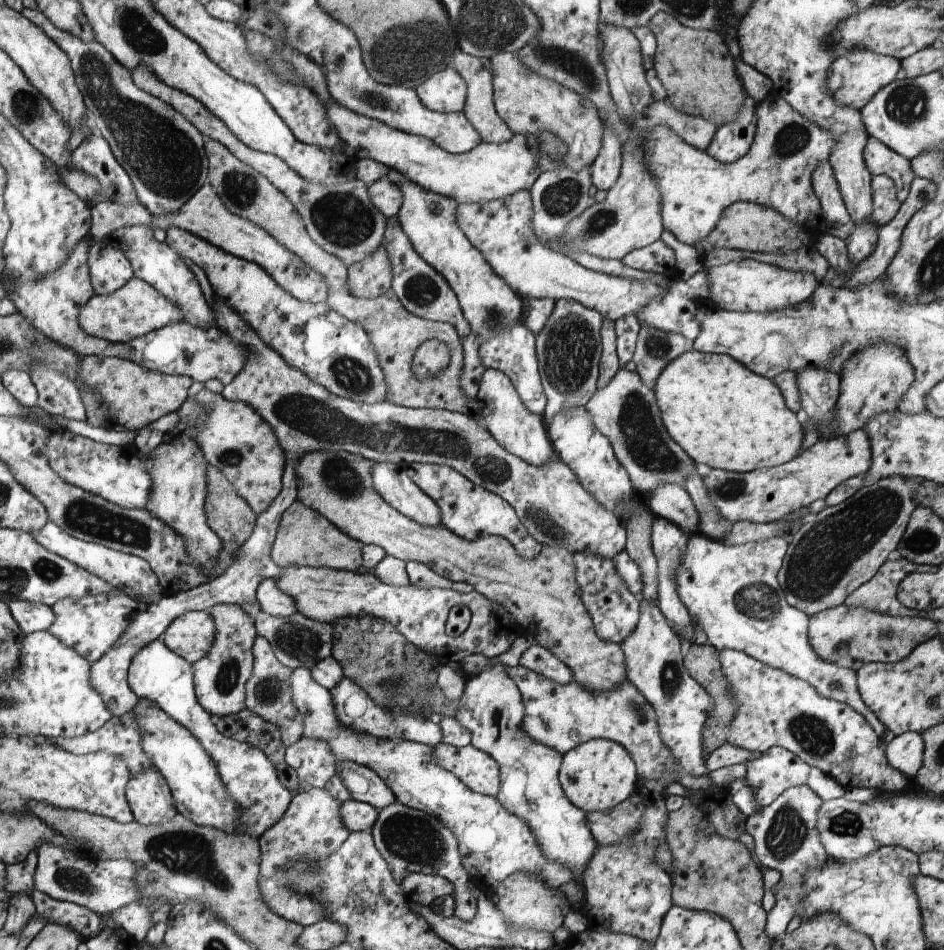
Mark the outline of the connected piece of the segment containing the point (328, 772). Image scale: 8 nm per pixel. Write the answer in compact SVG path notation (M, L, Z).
M302 737L287 747L285 761L297 770L301 782L299 792L314 787L325 788L325 782L336 774L337 762L330 747L310 737Z

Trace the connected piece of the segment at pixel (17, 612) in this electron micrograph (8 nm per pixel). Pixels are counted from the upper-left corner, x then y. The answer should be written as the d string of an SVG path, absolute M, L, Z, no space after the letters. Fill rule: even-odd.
M12 601L8 605L26 635L36 631L48 631L57 620L53 608L45 604Z

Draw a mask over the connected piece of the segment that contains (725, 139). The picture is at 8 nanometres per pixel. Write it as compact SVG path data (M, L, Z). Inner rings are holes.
M746 95L741 110L734 121L722 125L706 152L718 162L730 164L741 159L753 144L758 124L757 100Z

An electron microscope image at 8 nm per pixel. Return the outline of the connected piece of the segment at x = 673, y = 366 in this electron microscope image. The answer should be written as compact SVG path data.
M690 347L684 354L674 359L664 371L661 372L655 386L655 396L657 404L661 409L662 422L665 425L666 432L674 439L686 452L686 454L698 464L708 464L712 469L724 469L735 473L747 473L761 468L772 468L787 463L801 454L802 441L804 439L804 428L801 425L802 415L796 414L789 405L785 404L780 386L769 377L760 376L750 368L746 368L741 362L734 360L734 357L724 353L703 353Z

